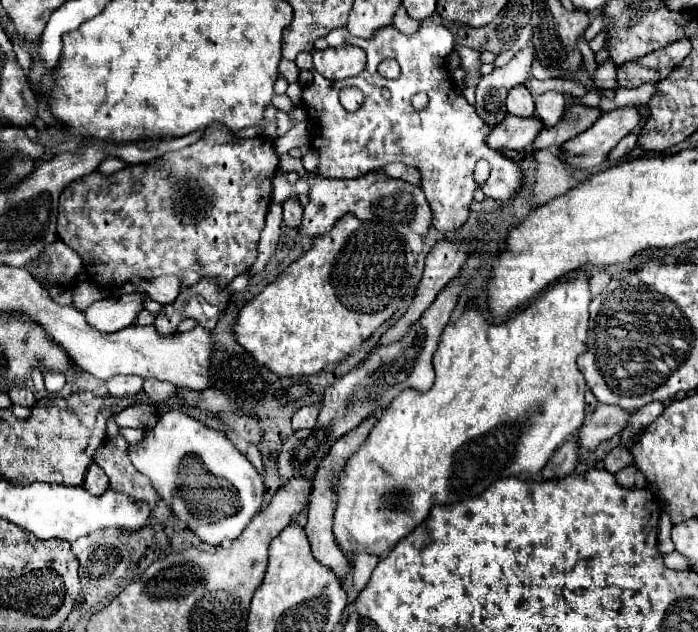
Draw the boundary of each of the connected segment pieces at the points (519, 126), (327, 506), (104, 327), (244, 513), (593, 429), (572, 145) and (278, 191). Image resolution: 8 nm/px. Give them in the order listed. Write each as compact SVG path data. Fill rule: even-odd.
M507 113L505 121L489 133L487 145L497 151L525 149L533 145L541 129L545 129L545 125L539 117L513 117L511 113Z
M375 415L373 417L367 417L357 429L349 431L345 437L337 439L335 445L331 447L331 451L323 457L323 461L319 463L317 471L315 471L315 479L313 479L313 491L311 491L311 501L309 501L309 519L307 519L307 525L305 525L305 531L307 531L307 537L309 537L309 543L311 543L311 549L313 549L313 555L315 559L319 559L323 565L327 565L329 569L333 569L337 573L337 577L345 577L347 575L347 559L343 555L343 551L339 549L335 537L333 537L333 531L331 531L331 525L333 525L333 511L335 511L335 479L341 471L341 467L345 465L345 461L361 447L361 443L367 439L367 435L371 433L373 429L373 423L375 423Z
M127 293L91 303L83 311L83 315L93 329L101 333L115 333L133 325L141 309L143 309L143 297L139 293Z
M181 411L163 413L139 443L129 445L129 459L139 473L149 477L171 513L209 545L223 545L237 539L261 507L265 491L263 477L249 459L221 431L209 429ZM217 513L231 515L209 525L209 515Z
M599 403L595 413L579 429L581 449L595 449L601 441L621 435L625 431L625 425L629 423L631 415L633 415L631 411L625 411L619 405Z
M619 107L603 113L585 133L563 143L565 159L575 169L593 169L607 161L611 149L629 135L641 121L639 109Z
M283 177L273 179L273 203L277 203L277 205L281 205L281 201L285 201L291 195L301 195L301 193L307 193L307 191L309 191L309 187L303 179L299 179L295 185L285 181Z

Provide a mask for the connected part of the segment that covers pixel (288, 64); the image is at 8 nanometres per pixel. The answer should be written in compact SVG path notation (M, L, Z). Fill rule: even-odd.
M281 59L281 63L279 63L279 73L281 73L289 83L297 83L297 79L299 79L299 69L297 69L295 61L289 61L289 59Z

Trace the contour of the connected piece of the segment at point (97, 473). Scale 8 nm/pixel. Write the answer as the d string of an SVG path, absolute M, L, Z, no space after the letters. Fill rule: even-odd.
M91 463L89 469L87 469L83 487L85 487L91 495L101 495L101 493L105 493L105 491L109 489L109 479L105 477L105 473L103 473L95 463Z

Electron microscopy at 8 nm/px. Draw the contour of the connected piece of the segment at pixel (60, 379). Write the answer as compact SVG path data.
M47 373L45 375L45 389L49 393L59 393L63 389L63 385L65 385L65 375L61 375L61 373Z

